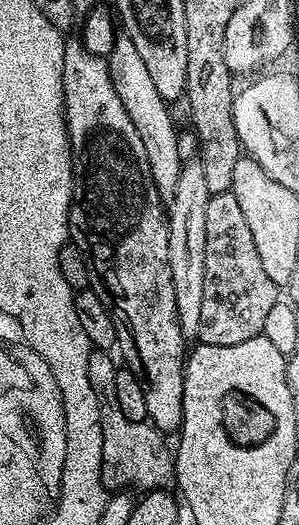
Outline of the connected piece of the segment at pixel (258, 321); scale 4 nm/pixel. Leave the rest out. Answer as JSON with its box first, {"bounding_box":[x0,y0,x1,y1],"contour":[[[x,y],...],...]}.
{"bounding_box":[198,190,281,346],"contour":[[[230,190],[220,194],[213,194],[209,204],[205,207],[205,293],[201,304],[201,332],[199,333],[198,341],[205,346],[232,346],[233,344],[242,344],[244,340],[258,338],[263,334],[268,313],[272,311],[273,306],[279,301],[281,301],[280,287],[275,286],[273,280],[269,280],[265,267],[261,265],[261,256],[257,253],[257,244],[253,244],[253,232],[249,232],[249,223],[246,222],[245,215],[237,204],[237,196],[233,196]]]}

